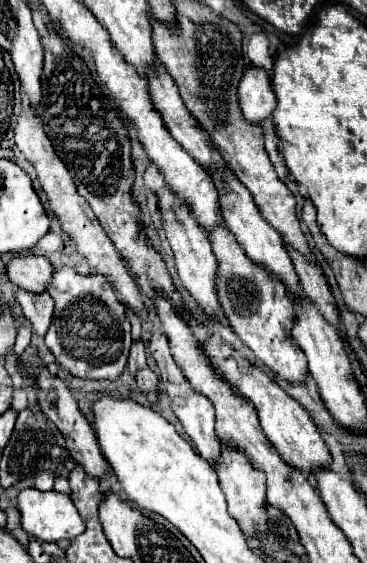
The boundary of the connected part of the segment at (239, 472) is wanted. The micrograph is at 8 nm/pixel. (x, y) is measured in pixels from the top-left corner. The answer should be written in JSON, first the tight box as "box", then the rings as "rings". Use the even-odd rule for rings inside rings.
{"box":[215,449,267,535],"rings":[[[223,449],[223,457],[215,461],[215,471],[219,477],[219,485],[227,497],[229,513],[239,521],[239,525],[251,535],[255,527],[267,531],[267,513],[265,513],[265,477],[251,467],[247,457],[237,449]]]}

